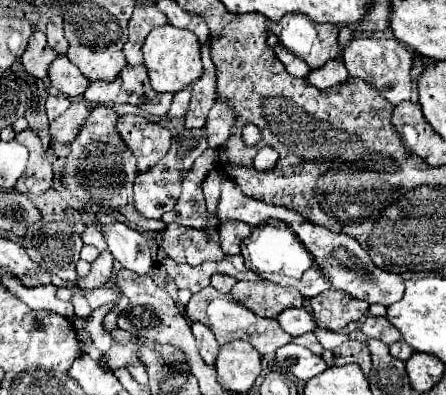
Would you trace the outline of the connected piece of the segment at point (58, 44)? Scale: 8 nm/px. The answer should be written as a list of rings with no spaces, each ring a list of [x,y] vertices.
[[[53,16],[53,18],[49,20],[45,34],[47,34],[47,42],[49,42],[49,46],[51,46],[53,50],[57,50],[59,54],[65,54],[65,52],[67,52],[69,42],[67,42],[67,38],[65,38],[65,34],[63,34],[63,18],[61,18],[61,16]]]

